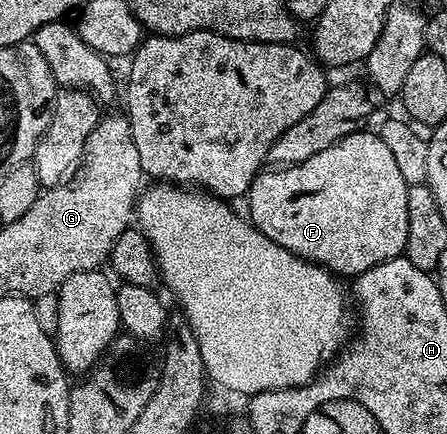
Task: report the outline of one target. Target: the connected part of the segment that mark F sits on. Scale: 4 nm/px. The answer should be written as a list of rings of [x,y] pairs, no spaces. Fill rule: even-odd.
[[[377,132],[349,133],[344,139],[332,143],[332,147],[324,147],[324,151],[312,155],[312,159],[304,159],[304,163],[271,170],[271,173],[259,173],[250,184],[248,217],[259,231],[272,239],[272,243],[342,279],[353,279],[376,267],[376,263],[405,254],[408,243],[408,186],[404,175],[400,175],[400,167],[392,151],[388,151],[388,146]]]

